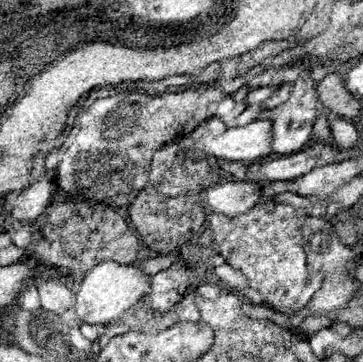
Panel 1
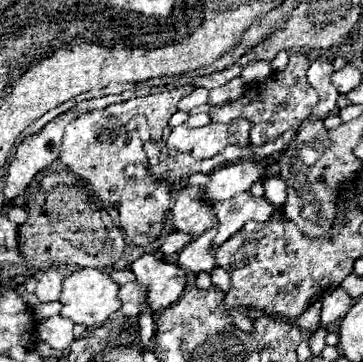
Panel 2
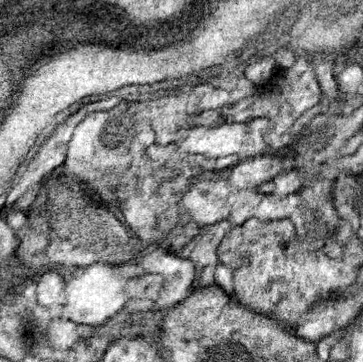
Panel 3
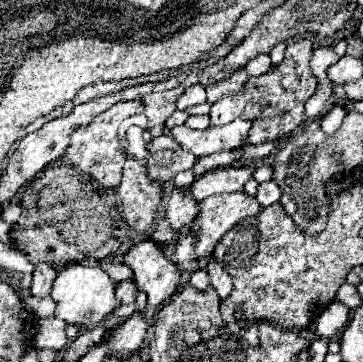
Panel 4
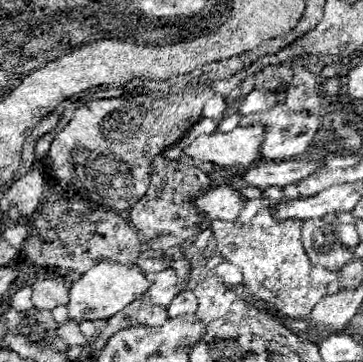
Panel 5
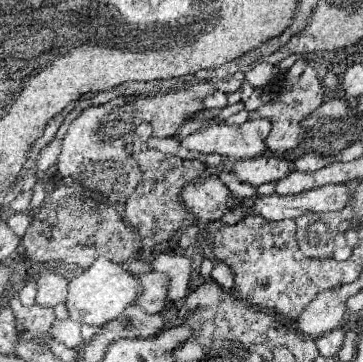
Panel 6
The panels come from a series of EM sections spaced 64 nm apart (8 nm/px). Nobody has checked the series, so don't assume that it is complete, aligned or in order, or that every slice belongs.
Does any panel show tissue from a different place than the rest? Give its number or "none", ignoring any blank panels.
none

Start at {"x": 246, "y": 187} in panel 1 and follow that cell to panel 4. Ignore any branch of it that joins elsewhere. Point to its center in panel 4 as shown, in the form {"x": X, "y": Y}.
{"x": 182, "y": 211}

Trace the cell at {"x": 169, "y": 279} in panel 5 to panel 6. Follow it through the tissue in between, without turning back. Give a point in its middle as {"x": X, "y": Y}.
{"x": 154, "y": 286}

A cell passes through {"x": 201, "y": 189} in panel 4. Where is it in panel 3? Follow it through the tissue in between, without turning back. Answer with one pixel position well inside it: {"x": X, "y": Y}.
{"x": 254, "y": 171}

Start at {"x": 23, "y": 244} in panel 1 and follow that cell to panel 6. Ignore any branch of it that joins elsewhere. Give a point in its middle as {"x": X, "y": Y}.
{"x": 19, "y": 222}

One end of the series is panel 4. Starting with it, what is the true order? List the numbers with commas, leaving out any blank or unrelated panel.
4, 2, 3, 6, 5, 1

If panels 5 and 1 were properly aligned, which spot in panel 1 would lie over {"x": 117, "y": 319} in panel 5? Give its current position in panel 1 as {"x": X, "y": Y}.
{"x": 111, "y": 325}

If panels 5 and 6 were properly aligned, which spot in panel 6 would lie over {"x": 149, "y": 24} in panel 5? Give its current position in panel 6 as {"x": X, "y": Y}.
{"x": 136, "y": 32}

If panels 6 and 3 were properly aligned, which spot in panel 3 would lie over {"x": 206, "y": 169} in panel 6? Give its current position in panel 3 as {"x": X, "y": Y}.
{"x": 216, "y": 170}

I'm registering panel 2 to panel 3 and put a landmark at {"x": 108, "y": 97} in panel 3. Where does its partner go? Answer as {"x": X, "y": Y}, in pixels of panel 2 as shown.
{"x": 103, "y": 94}

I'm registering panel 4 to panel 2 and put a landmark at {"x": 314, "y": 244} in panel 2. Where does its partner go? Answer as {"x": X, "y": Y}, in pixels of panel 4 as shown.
{"x": 314, "y": 250}

